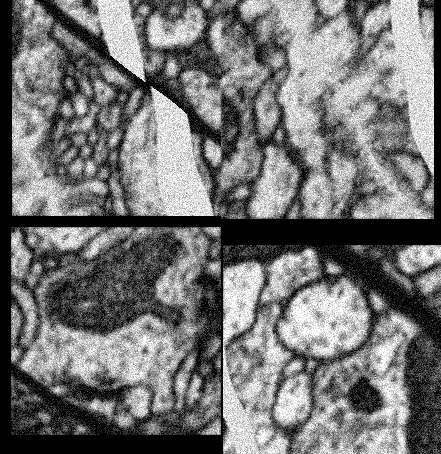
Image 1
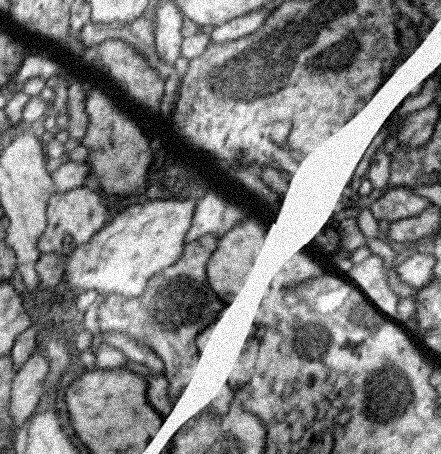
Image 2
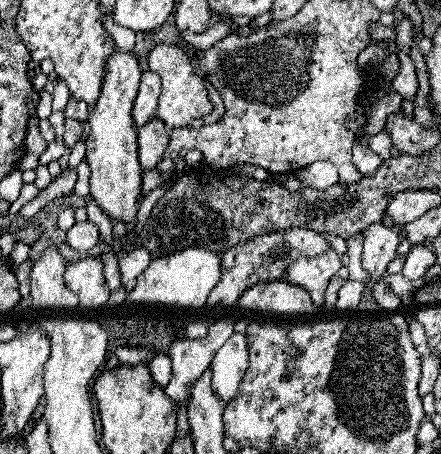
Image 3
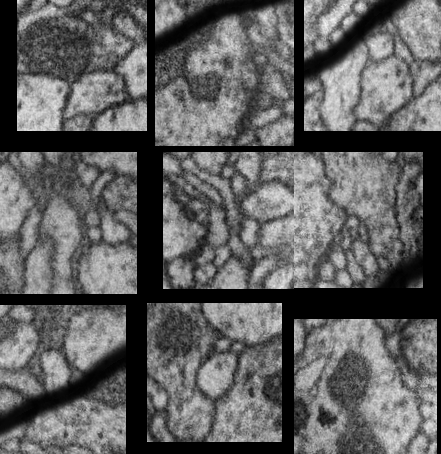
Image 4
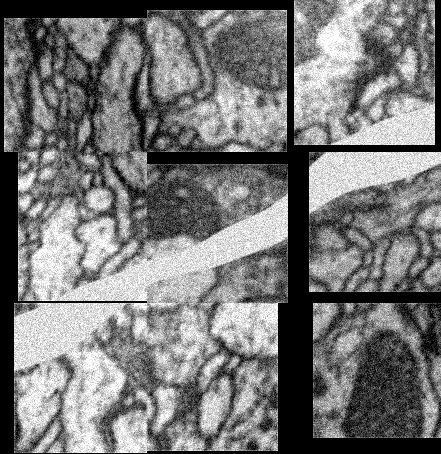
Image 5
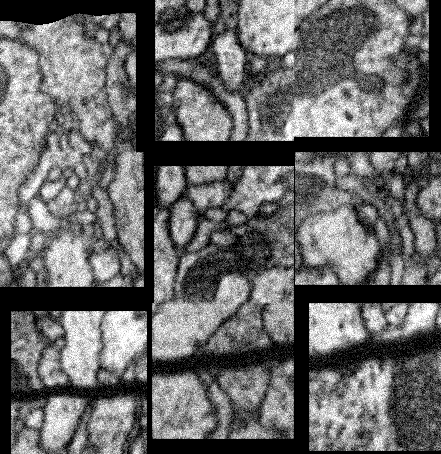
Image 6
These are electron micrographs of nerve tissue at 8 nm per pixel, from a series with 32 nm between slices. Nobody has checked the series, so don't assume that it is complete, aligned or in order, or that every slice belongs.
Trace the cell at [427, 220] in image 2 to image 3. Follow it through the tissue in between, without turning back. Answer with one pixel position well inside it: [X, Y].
[428, 228]

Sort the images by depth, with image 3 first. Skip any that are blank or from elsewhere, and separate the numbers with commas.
3, 5, 1, 6, 4, 2

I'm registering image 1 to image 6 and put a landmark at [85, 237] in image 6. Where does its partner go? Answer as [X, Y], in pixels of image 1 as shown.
[96, 205]

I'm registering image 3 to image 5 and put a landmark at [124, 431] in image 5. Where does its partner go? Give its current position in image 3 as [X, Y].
[110, 395]

